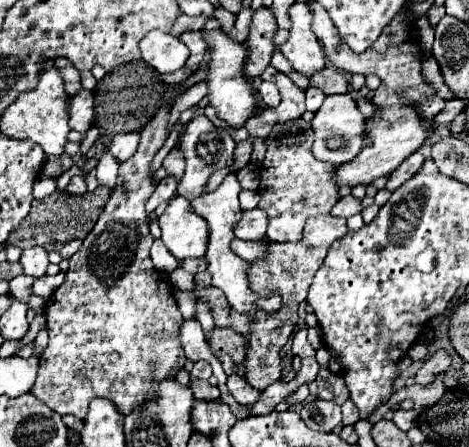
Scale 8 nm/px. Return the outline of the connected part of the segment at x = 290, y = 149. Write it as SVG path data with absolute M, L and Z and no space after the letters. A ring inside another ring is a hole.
M293 119L285 123L277 123L271 135L281 137L267 137L267 153L261 163L261 201L259 207L267 213L267 239L271 241L299 241L303 225L307 217L329 213L329 209L339 199L337 185L333 185L333 165L319 161L311 153L313 145L313 131L309 123L303 119Z

